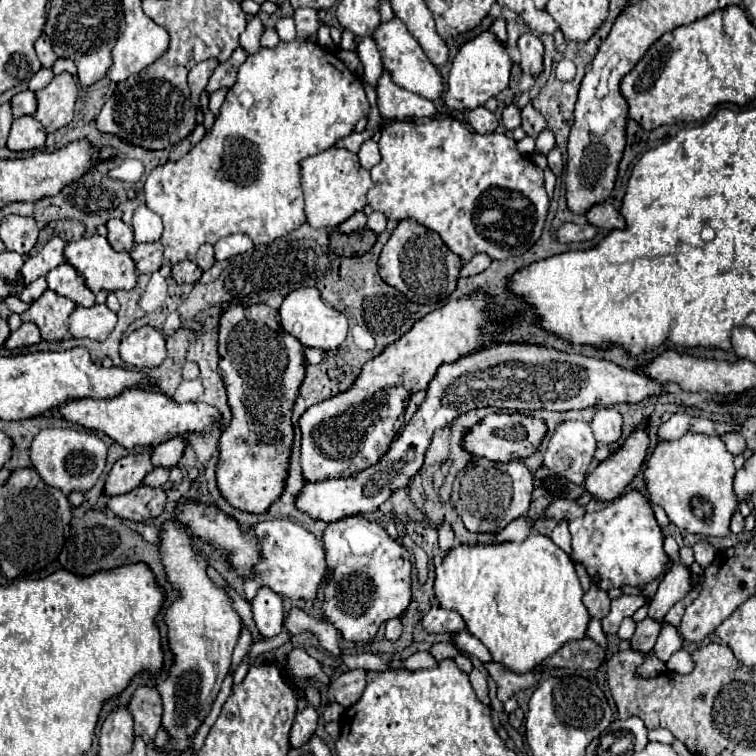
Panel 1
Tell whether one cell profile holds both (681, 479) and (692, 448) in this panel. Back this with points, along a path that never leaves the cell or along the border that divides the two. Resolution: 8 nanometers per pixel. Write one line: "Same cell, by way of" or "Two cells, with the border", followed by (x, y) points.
Same cell, by way of (688, 467)

